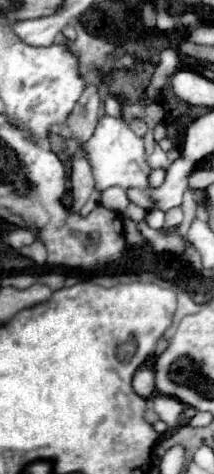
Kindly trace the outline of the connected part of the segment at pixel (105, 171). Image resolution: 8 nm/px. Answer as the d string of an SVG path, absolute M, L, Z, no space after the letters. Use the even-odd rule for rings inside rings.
M101 117L99 123L97 123L97 129L91 137L91 141L85 143L85 155L93 167L93 175L95 175L95 187L99 191L107 189L107 187L113 187L113 185L119 185L123 189L131 189L131 187L137 187L141 191L149 191L151 185L149 185L149 173L151 173L151 167L145 159L145 147L143 147L143 139L137 137L129 125L121 119L115 119L115 117Z

